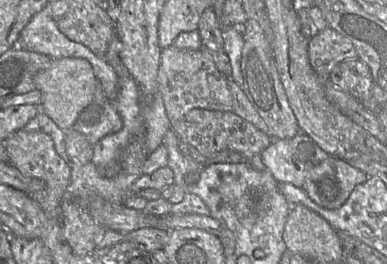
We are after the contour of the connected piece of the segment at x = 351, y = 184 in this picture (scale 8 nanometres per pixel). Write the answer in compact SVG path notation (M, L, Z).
M329 156L308 171L302 188L317 205L337 209L346 202L353 189L367 178L363 171L346 160Z

